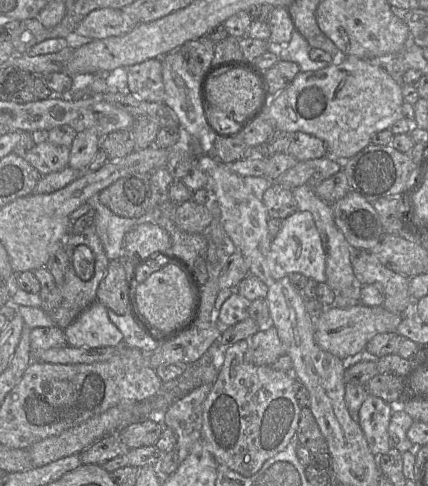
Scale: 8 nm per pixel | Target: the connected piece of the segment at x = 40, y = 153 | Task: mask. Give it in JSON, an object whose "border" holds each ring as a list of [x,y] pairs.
{"border":[[[47,140],[35,145],[24,160],[43,176],[69,166],[69,157],[69,147],[55,145]]]}

